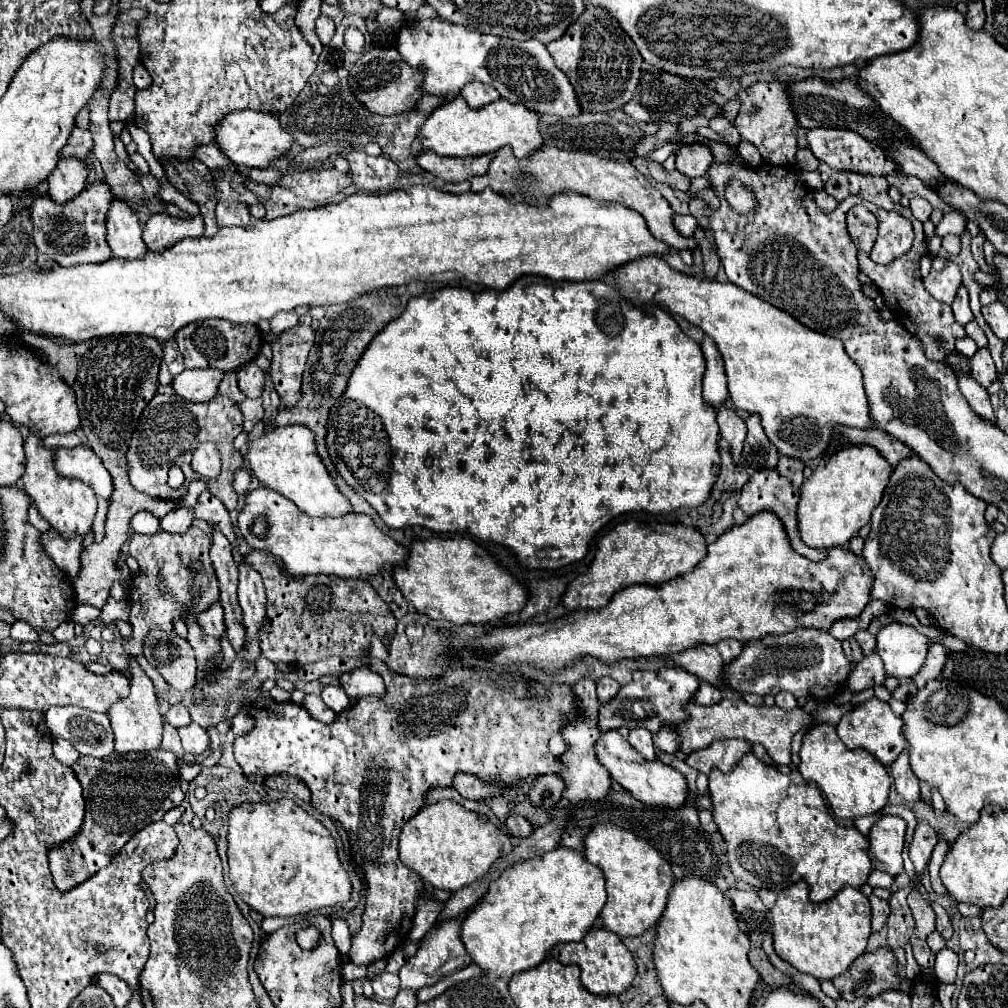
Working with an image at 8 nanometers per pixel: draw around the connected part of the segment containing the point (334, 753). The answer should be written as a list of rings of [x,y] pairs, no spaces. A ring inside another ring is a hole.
[[[374,645],[370,655],[372,669],[378,671],[386,681],[388,693],[384,699],[358,699],[348,711],[342,711],[334,723],[324,725],[312,719],[298,703],[276,703],[270,693],[264,693],[262,689],[250,689],[244,693],[242,711],[254,719],[254,727],[250,733],[234,741],[234,757],[244,773],[256,773],[262,777],[272,773],[288,773],[298,777],[312,793],[312,807],[332,817],[346,829],[352,845],[352,859],[360,863],[368,881],[366,911],[362,917],[364,923],[360,933],[352,937],[352,947],[348,953],[348,959],[354,965],[368,965],[374,959],[392,955],[392,951],[406,939],[406,933],[412,927],[418,887],[422,891],[424,885],[416,871],[404,867],[400,861],[398,837],[404,823],[424,805],[426,791],[438,785],[448,787],[456,773],[470,773],[484,783],[496,783],[500,779],[504,783],[500,793],[508,791],[518,779],[558,773],[564,769],[564,763],[560,763],[548,751],[548,739],[554,733],[560,733],[560,727],[572,719],[572,707],[576,707],[570,685],[546,687],[540,683],[528,683],[524,679],[500,677],[492,671],[472,671],[460,667],[458,663],[454,663],[442,679],[416,683],[414,679],[388,671]],[[408,721],[428,721],[428,731],[420,733],[410,729]]]

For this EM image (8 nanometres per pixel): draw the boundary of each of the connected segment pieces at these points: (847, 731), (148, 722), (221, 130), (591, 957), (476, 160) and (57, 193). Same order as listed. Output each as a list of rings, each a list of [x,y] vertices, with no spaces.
[[[872,697],[870,701],[862,703],[858,709],[846,713],[838,721],[836,733],[850,749],[862,747],[862,749],[870,751],[876,759],[880,759],[880,763],[884,763],[888,767],[900,755],[900,751],[906,749],[906,739],[904,739],[902,727],[904,727],[904,721],[894,715],[890,705],[886,701],[880,701],[880,699]]]
[[[130,661],[132,669],[132,685],[130,695],[126,699],[120,699],[114,703],[108,711],[112,731],[114,731],[114,743],[118,753],[130,753],[130,751],[148,751],[148,749],[160,749],[162,739],[162,713],[160,703],[154,691],[154,683],[146,677],[146,673],[140,669],[136,661]]]
[[[242,109],[242,111],[232,111],[218,125],[218,129],[216,129],[216,145],[238,167],[266,169],[266,167],[274,165],[280,157],[284,157],[284,155],[288,155],[292,151],[294,137],[280,125],[280,121],[274,115],[252,111],[252,109]]]
[[[592,929],[582,941],[578,943],[560,943],[552,949],[550,957],[554,957],[562,963],[562,965],[570,965],[576,963],[582,969],[582,985],[596,993],[596,995],[620,995],[628,983],[632,983],[634,975],[636,975],[636,961],[632,957],[632,953],[626,949],[626,945],[622,943],[622,939],[618,935],[614,935],[608,929]]]
[[[424,151],[416,157],[416,163],[448,183],[460,183],[476,175],[486,175],[488,165],[494,155],[478,155],[478,157],[442,157],[432,155],[432,151]]]
[[[60,157],[56,169],[48,177],[48,193],[56,203],[68,203],[86,187],[88,163],[82,157]]]

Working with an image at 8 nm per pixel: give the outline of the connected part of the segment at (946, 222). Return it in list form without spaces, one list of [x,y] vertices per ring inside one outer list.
[[[950,209],[946,215],[944,215],[944,219],[942,219],[942,223],[936,227],[936,233],[942,237],[942,235],[948,235],[948,233],[952,233],[952,235],[962,235],[964,231],[966,231],[966,223],[968,223],[968,217],[960,211],[960,209]]]

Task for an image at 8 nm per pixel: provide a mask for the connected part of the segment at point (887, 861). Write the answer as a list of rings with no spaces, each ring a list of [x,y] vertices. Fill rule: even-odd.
[[[884,815],[870,829],[870,859],[874,869],[880,869],[892,877],[904,871],[902,849],[904,849],[906,821],[898,815]]]

